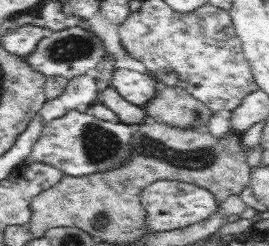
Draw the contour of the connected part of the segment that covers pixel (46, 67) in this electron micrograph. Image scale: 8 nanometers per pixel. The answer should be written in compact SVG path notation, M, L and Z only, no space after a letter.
M74 26L52 32L50 36L42 38L38 42L36 50L24 58L34 67L34 70L46 75L46 78L63 76L66 80L70 80L70 78L78 74L95 74L100 70L106 58L106 50L103 40L96 36L90 29L86 30L85 28Z

